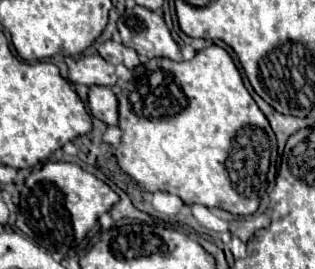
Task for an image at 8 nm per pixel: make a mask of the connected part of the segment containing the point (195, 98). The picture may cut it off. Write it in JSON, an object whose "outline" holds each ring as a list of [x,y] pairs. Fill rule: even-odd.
{"outline":[[[210,45],[202,51],[196,53],[196,57],[192,61],[172,61],[172,59],[146,59],[142,65],[138,65],[134,69],[134,79],[126,83],[126,87],[122,89],[122,93],[118,95],[118,111],[120,111],[120,129],[122,129],[122,141],[114,151],[114,157],[118,159],[118,167],[130,175],[134,181],[138,181],[138,185],[142,185],[146,191],[154,193],[154,191],[166,191],[172,195],[178,195],[186,205],[206,205],[206,207],[218,207],[224,211],[230,211],[234,215],[252,215],[258,209],[260,197],[266,193],[268,181],[268,169],[270,169],[270,147],[274,143],[274,131],[270,129],[268,119],[264,117],[264,113],[258,109],[258,105],[254,103],[252,95],[246,91],[240,71],[236,69],[232,57],[218,45]]]}

